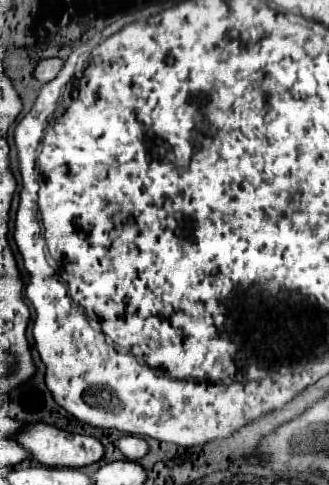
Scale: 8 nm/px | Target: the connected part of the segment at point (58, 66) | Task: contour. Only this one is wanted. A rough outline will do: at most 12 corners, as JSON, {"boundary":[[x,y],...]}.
{"boundary":[[62,58],[42,60],[34,76],[50,82],[64,66]]}

